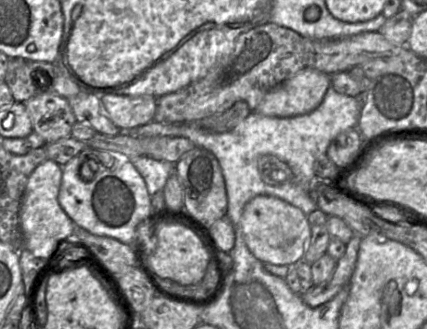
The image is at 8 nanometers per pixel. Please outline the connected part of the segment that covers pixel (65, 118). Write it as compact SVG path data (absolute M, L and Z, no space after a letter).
M39 92L24 102L32 123L32 129L47 143L71 136L72 127L77 122L68 100L57 94Z

